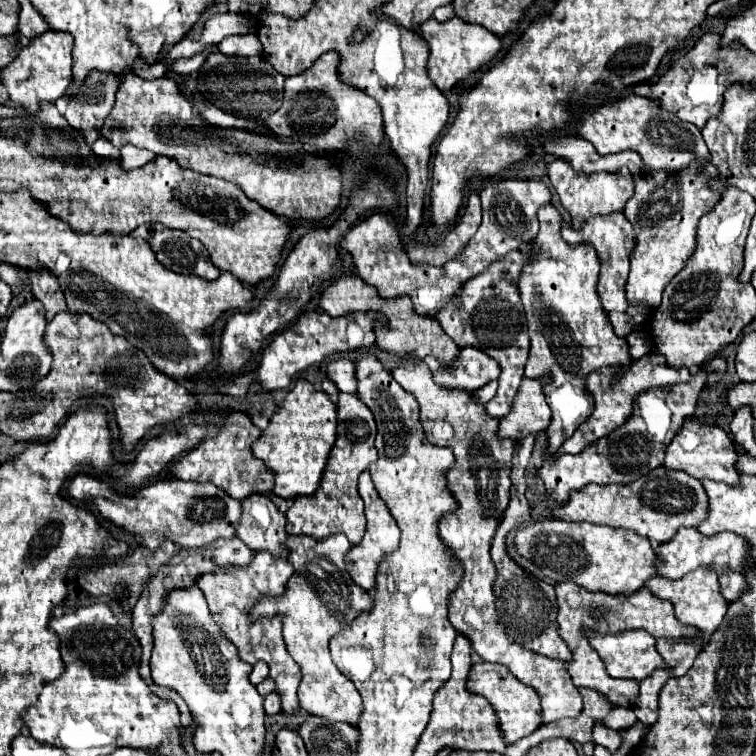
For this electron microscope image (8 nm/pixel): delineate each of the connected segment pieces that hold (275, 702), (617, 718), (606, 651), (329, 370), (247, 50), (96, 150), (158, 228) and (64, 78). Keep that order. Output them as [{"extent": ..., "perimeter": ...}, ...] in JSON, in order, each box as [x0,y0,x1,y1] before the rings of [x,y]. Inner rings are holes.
[{"extent":[264,692,281,716],"perimeter":[[[271,692],[269,696],[264,697],[264,709],[267,716],[273,716],[277,712],[281,712],[281,698],[277,692]]]},{"extent":[603,706,637,730],"perimeter":[[[615,706],[615,710],[609,712],[609,716],[603,720],[603,726],[609,726],[611,730],[627,730],[637,722],[637,716],[633,714],[631,708]]]},{"extent":[585,630,669,682],"perimeter":[[[585,630],[585,636],[589,644],[595,648],[595,652],[601,656],[607,668],[607,674],[613,678],[629,678],[629,680],[641,682],[649,678],[657,668],[669,668],[665,666],[663,658],[655,650],[655,638],[647,630],[627,630],[617,634],[599,634],[599,632]]]},{"extent":[325,358,357,394],"perimeter":[[[339,358],[339,360],[329,362],[327,368],[325,368],[325,374],[327,374],[327,378],[337,386],[339,392],[351,392],[351,394],[355,394],[357,378],[355,378],[351,360]]]},{"extent":[219,34,261,56],"perimeter":[[[255,34],[229,36],[219,44],[219,52],[229,54],[229,56],[259,56],[261,54],[261,42]]]},{"extent":[93,136,121,160],"perimeter":[[[99,136],[99,140],[93,144],[93,154],[97,154],[97,158],[105,158],[105,160],[119,160],[121,158],[119,150],[103,136]]]},{"extent":[133,224,221,280],"perimeter":[[[143,224],[133,230],[133,238],[145,238],[159,262],[177,274],[193,274],[205,280],[217,280],[221,270],[213,266],[201,242],[185,242],[191,238],[181,230],[169,230],[161,224]]]},{"extent":[1,32,73,110],"perimeter":[[[45,32],[37,38],[33,38],[21,52],[19,56],[1,70],[1,78],[5,84],[5,90],[9,92],[11,100],[21,104],[25,110],[39,110],[39,102],[55,102],[61,98],[71,80],[71,48],[73,48],[73,36],[69,32]]]}]

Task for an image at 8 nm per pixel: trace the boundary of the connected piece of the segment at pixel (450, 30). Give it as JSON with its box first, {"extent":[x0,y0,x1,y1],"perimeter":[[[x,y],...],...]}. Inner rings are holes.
{"extent":[421,18,501,94],"perimeter":[[[435,18],[421,24],[421,36],[431,46],[427,72],[433,84],[443,92],[449,94],[461,80],[469,78],[483,66],[487,66],[501,50],[501,40],[477,24],[467,24],[461,18],[451,18],[449,22],[437,22]]]}

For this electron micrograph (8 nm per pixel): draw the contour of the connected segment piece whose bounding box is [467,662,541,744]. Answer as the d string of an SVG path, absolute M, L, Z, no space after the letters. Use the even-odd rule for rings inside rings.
M479 662L473 664L467 676L467 690L473 694L479 694L491 702L493 710L497 712L497 722L501 726L503 738L507 744L515 744L519 738L529 736L541 726L541 704L537 692L531 688L523 686L509 670L507 666L501 664L491 664L491 662Z

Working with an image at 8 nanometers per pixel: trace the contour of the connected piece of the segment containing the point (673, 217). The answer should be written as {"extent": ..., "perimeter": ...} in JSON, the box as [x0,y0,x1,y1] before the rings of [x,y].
{"extent":[541,138,721,306],"perimeter":[[[545,138],[541,146],[547,154],[563,158],[577,172],[616,172],[616,168],[627,166],[633,174],[634,195],[623,210],[625,218],[637,232],[637,246],[631,256],[631,272],[627,280],[627,298],[637,302],[649,302],[651,306],[661,304],[661,294],[669,280],[681,272],[695,252],[697,246],[697,224],[713,206],[721,200],[721,192],[709,186],[709,180],[719,178],[713,164],[695,162],[681,172],[649,170],[637,152],[619,152],[611,156],[599,156],[595,148],[583,138]]]}

